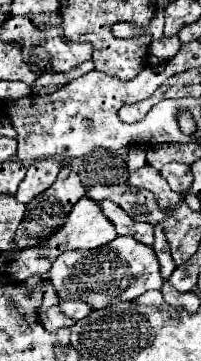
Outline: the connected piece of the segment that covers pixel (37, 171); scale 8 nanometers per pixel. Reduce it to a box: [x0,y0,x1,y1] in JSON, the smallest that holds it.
[16,158,62,202]

